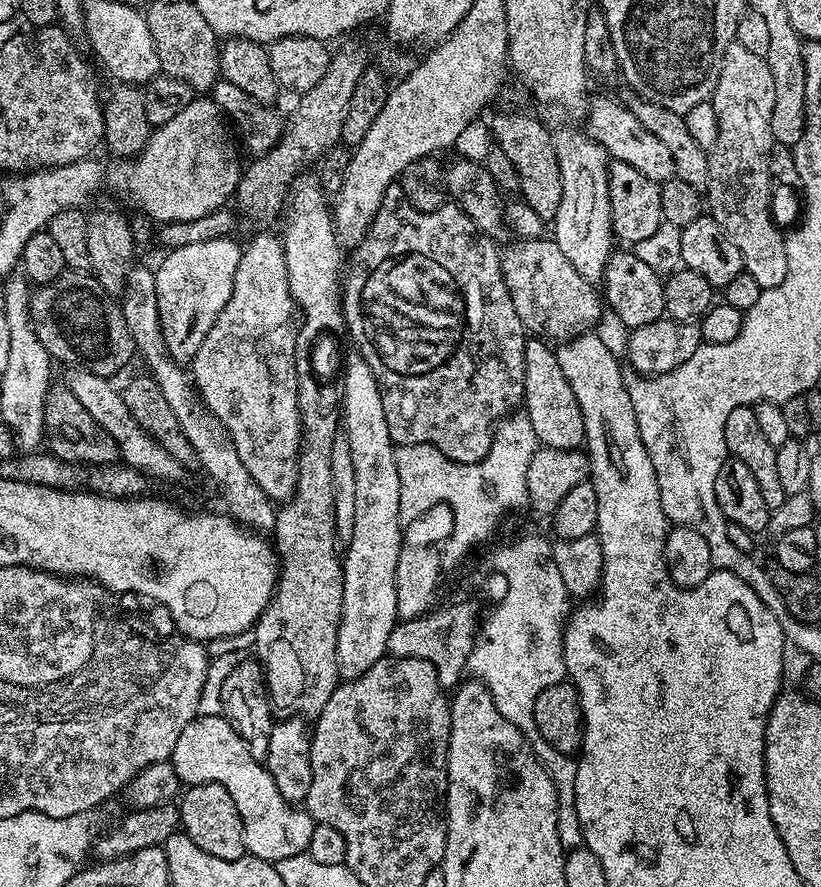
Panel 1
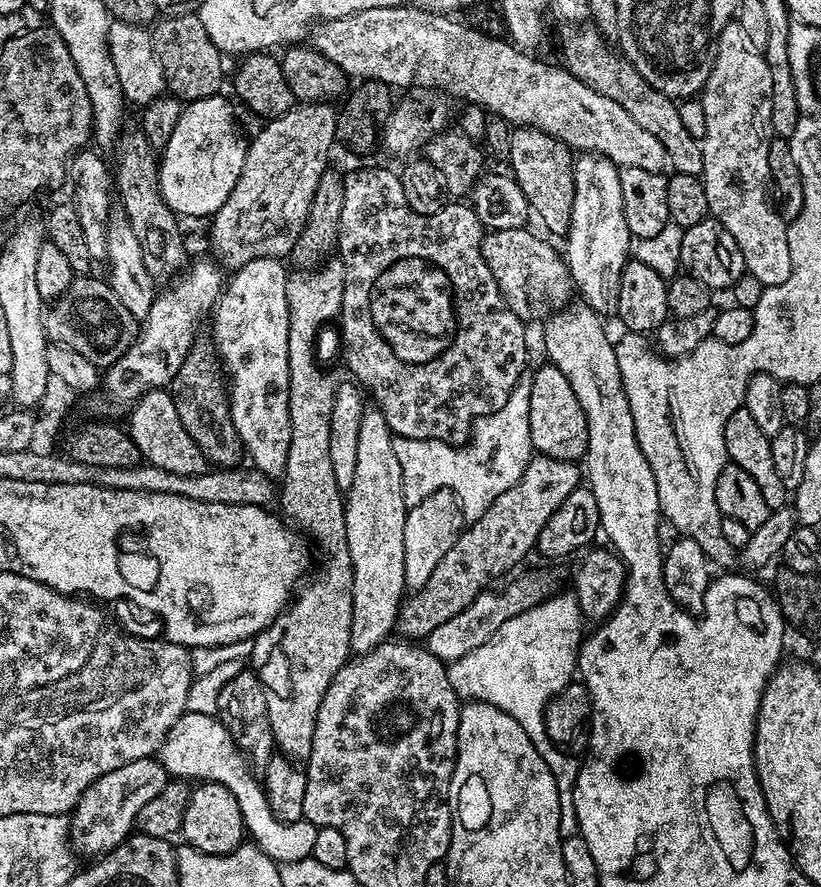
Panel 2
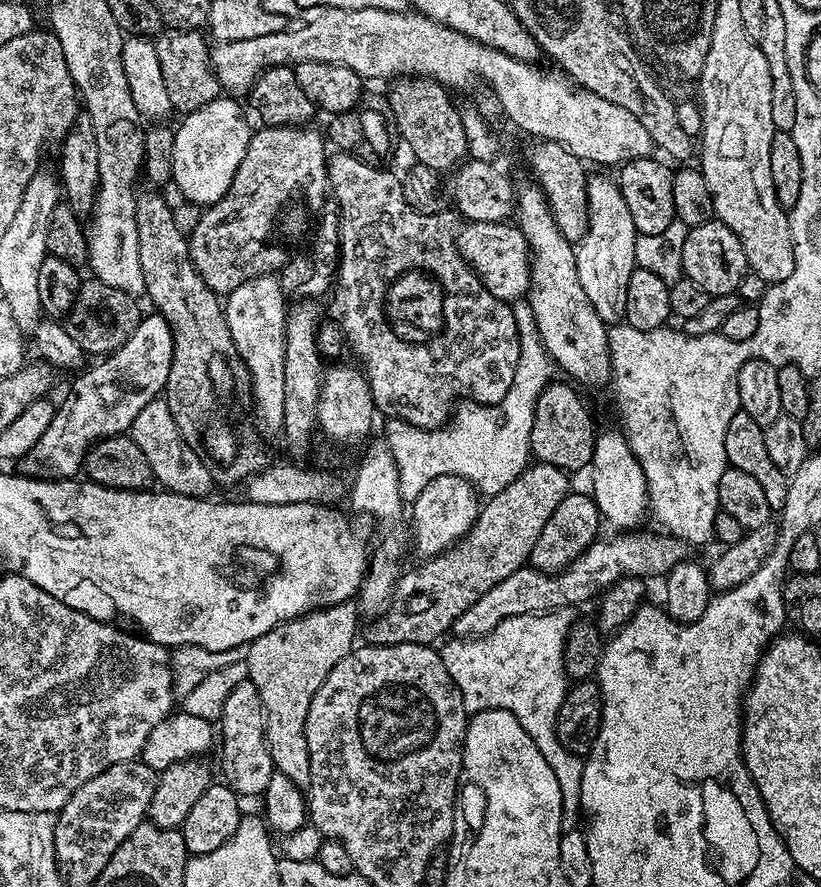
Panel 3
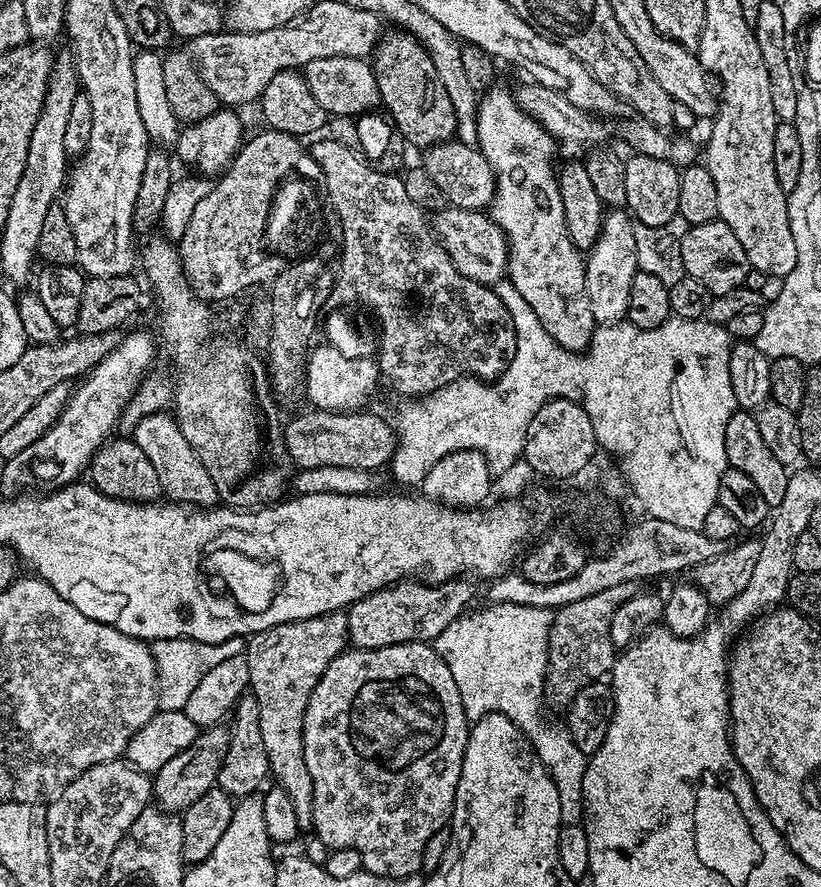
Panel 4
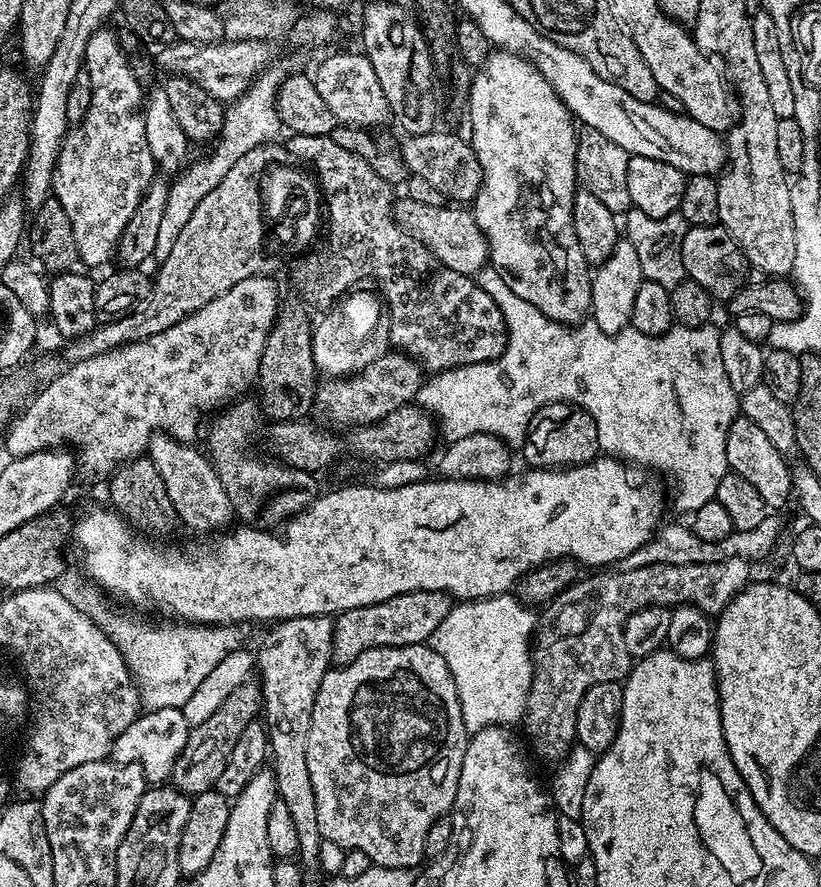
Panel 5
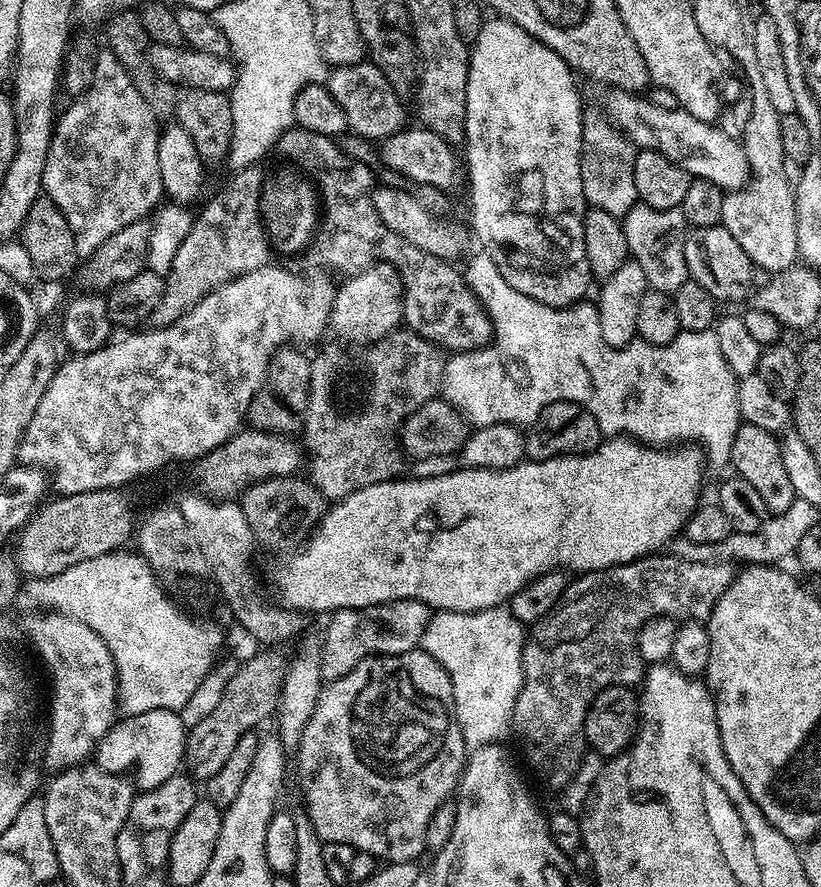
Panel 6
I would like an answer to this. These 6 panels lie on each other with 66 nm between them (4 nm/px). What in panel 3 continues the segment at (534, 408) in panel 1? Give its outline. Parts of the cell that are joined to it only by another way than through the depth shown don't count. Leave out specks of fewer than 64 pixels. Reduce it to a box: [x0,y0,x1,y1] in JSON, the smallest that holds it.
[530,382,598,474]

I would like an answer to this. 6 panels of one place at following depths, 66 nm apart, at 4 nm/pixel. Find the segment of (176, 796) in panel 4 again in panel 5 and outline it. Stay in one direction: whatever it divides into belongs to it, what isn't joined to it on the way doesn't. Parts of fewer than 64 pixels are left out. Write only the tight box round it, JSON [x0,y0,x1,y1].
[171,682,262,798]

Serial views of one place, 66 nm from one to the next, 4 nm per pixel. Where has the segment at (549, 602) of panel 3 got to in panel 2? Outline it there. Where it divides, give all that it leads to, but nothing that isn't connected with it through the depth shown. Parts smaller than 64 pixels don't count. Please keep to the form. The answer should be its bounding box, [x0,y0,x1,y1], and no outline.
[426,572,553,662]

